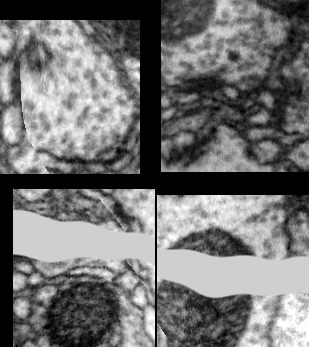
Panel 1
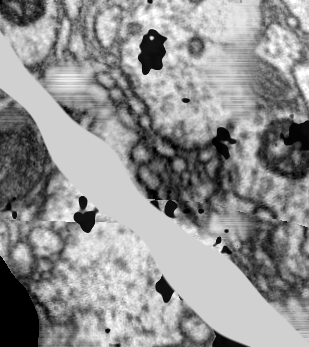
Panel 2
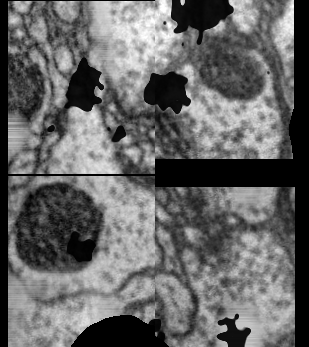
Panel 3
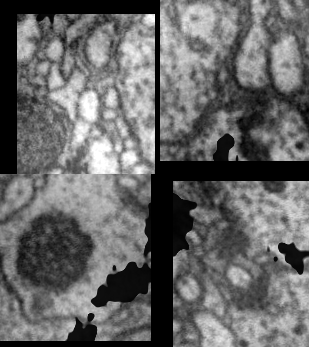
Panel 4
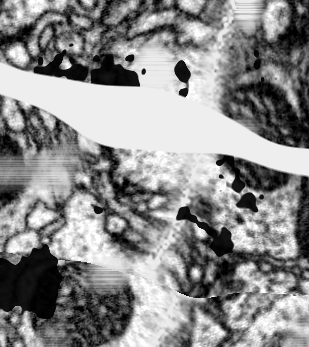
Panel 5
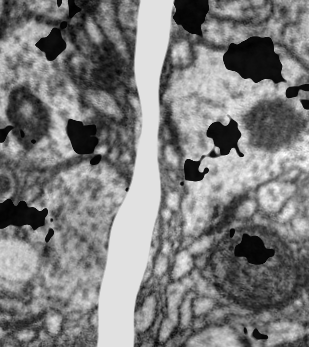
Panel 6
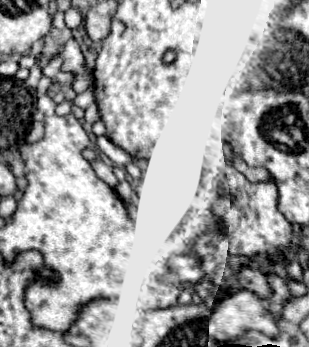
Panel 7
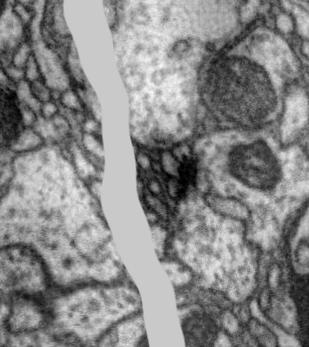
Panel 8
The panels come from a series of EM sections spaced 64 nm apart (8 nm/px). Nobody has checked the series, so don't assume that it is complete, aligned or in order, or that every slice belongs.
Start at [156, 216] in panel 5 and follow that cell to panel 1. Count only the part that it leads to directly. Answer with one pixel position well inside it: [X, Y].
[186, 97]

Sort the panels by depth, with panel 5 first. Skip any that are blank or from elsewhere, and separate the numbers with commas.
5, 1, 3, 4, 6, 2, 7, 8

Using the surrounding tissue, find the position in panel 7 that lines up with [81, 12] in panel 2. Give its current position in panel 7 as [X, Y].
[71, 5]

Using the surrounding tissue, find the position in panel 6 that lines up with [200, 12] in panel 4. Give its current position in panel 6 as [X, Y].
[8, 266]

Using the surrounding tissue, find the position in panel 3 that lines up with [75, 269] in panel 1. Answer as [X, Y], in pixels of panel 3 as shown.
[43, 64]

